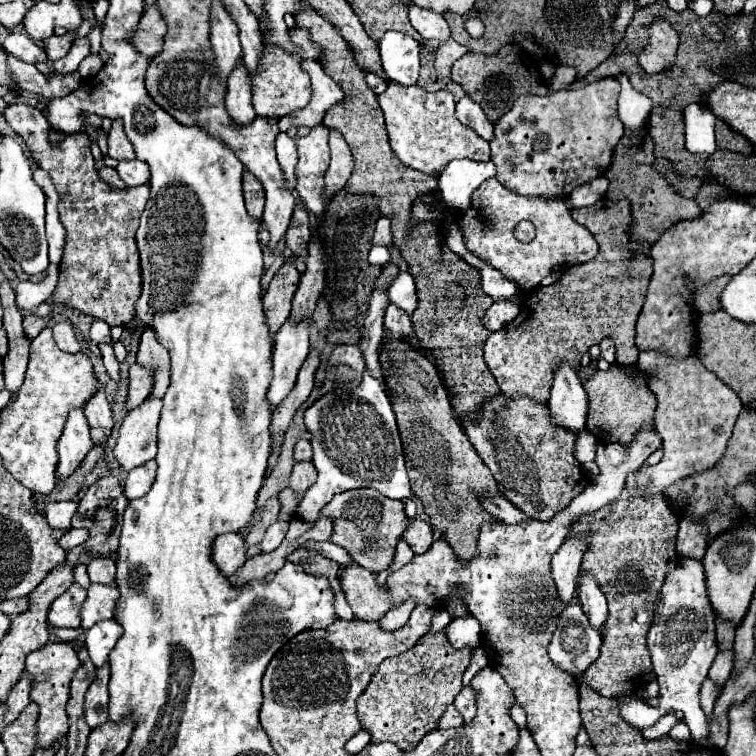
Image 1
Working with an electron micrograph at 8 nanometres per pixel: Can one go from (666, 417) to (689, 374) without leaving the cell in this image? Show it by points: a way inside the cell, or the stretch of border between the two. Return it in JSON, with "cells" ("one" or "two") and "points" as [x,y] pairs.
{"cells":"one","points":[[674,395]]}

